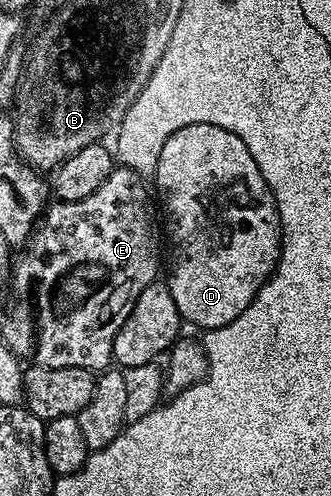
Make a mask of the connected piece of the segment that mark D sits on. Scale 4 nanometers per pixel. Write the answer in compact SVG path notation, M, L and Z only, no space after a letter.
M193 123L193 124L192 124L192 125L190 125L190 126L189 126L189 127L181 127L181 131L173 131L173 135L169 135L169 139L165 139L165 147L161 147L161 155L160 155L160 156L159 156L159 158L158 158L158 159L157 159L157 167L156 167L156 168L155 168L155 171L154 171L154 174L153 174L153 180L155 180L155 185L156 185L156 186L155 186L155 185L154 185L154 188L155 188L155 189L156 189L156 190L157 190L157 193L158 193L158 189L157 189L157 188L159 188L159 193L160 193L160 195L161 195L161 196L163 196L163 205L164 205L164 207L165 207L165 208L167 208L167 221L168 221L168 223L169 223L169 224L171 224L171 274L169 274L169 275L168 275L168 277L165 277L165 283L166 283L166 284L167 284L167 286L168 286L168 287L169 287L169 291L170 291L170 292L171 292L171 294L172 294L172 295L173 295L173 303L177 303L177 311L178 311L178 312L179 312L179 315L180 315L180 318L182 318L182 320L183 320L183 321L184 321L184 322L187 322L187 321L192 321L192 323L193 323L193 324L195 324L195 325L200 325L200 327L201 327L201 328L200 328L200 330L203 330L203 331L206 331L206 330L208 330L208 329L216 329L216 328L217 328L217 327L225 327L225 326L226 326L226 325L228 325L228 324L229 324L229 323L233 323L233 319L237 319L237 315L241 315L241 311L245 311L245 307L249 307L249 303L253 303L253 299L254 299L254 298L255 298L255 297L256 297L256 296L257 296L257 295L258 295L258 294L259 294L259 292L260 292L260 291L261 291L261 287L262 287L262 286L263 286L263 285L264 285L264 283L265 283L265 282L266 282L266 281L267 281L267 280L268 280L268 279L270 279L270 277L271 277L271 274L272 274L272 273L274 273L274 271L275 271L275 264L277 264L277 263L278 263L278 261L279 261L279 253L280 253L280 251L282 251L282 249L283 249L283 229L282 229L282 227L281 227L281 226L280 226L280 225L279 225L279 212L278 212L278 211L277 211L277 207L276 207L276 206L275 206L275 200L274 200L274 199L273 199L273 195L272 195L272 194L271 194L271 189L270 189L270 188L269 188L269 186L267 186L267 184L266 184L266 183L265 183L265 175L261 175L261 167L257 167L257 163L253 163L253 155L249 155L249 147L245 147L245 143L241 143L241 139L237 139L237 135L233 135L233 131L225 131L225 127L213 127L213 126L212 126L212 125L210 125L210 124L209 124L209 123Z

